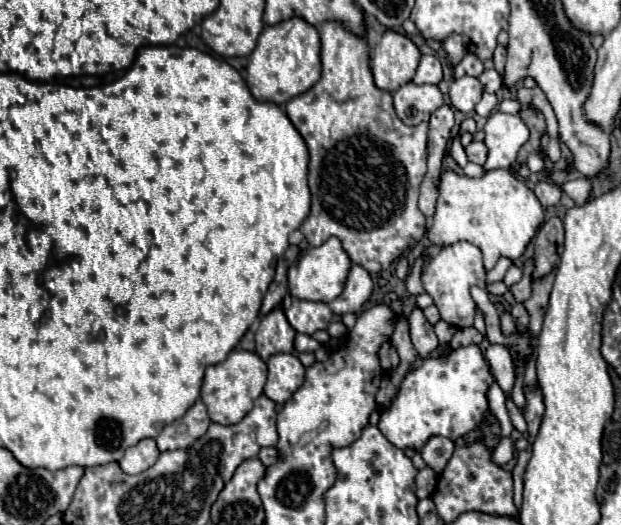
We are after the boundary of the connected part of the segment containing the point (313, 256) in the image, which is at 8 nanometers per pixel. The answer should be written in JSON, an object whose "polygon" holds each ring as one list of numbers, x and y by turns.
{"polygon":[[330,237,320,247,308,247,288,269,290,295,298,299,308,299,308,301,330,303,342,293,350,267,352,267,352,261,348,253,342,249,342,243,338,241,338,237]]}

